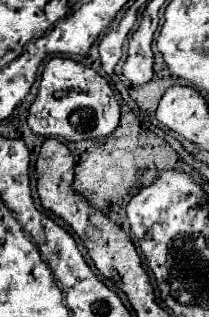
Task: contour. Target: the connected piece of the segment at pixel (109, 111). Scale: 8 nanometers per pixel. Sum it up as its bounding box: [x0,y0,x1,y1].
[26,57,120,141]

